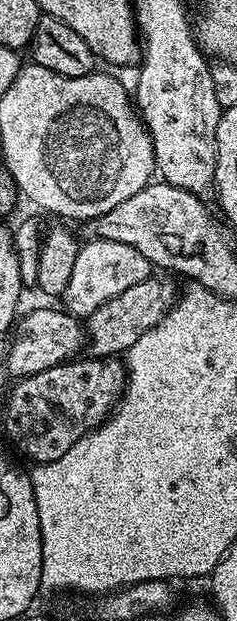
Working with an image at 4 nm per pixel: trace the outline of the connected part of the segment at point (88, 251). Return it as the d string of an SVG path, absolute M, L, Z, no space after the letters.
M92 238L90 242L84 242L80 246L73 261L69 285L61 297L62 306L70 315L76 317L91 315L113 297L125 293L125 289L137 285L137 281L148 279L153 271L151 262L137 249L133 249L133 245L121 245L121 241L105 241L97 238Z

